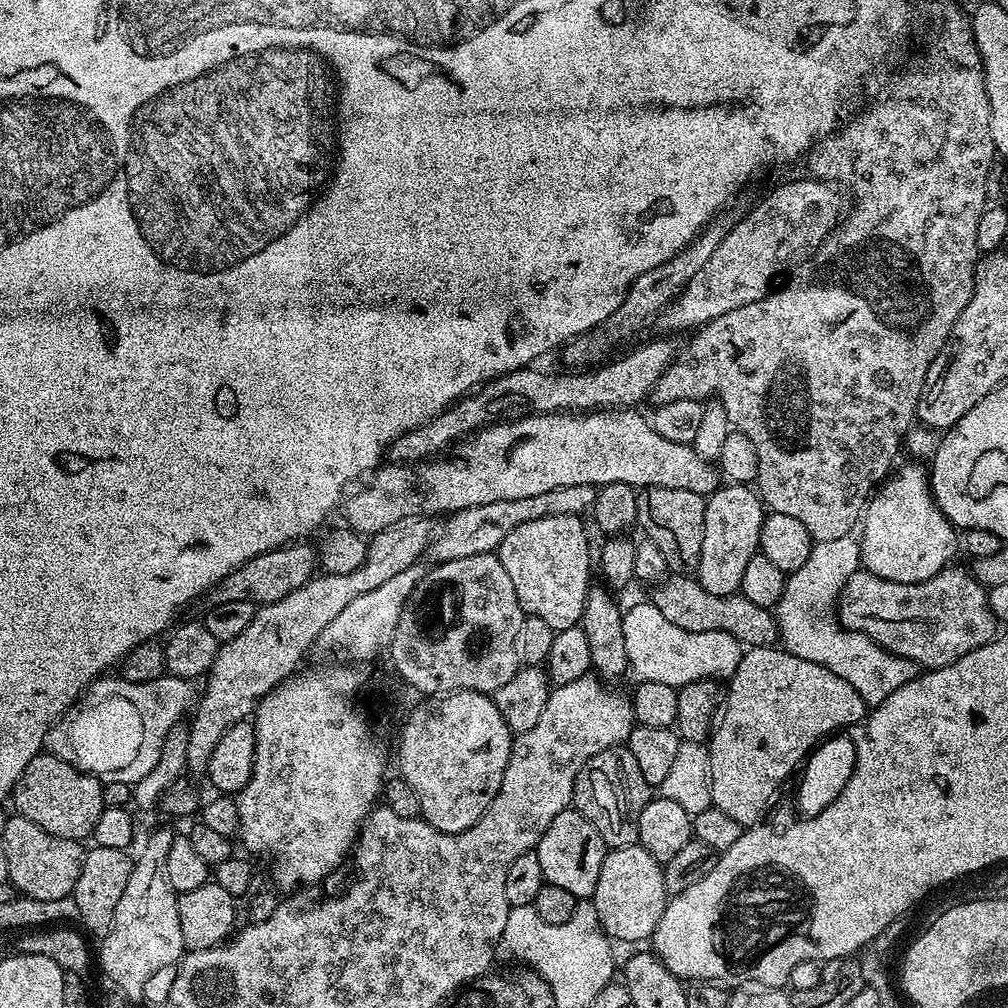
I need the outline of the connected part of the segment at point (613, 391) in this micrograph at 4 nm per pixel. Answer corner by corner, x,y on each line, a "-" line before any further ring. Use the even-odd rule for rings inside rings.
652,340
594,372
572,370
569,376
547,376
539,372
536,366
529,366
495,376
493,380
485,380
468,395
449,403
434,418
423,421
412,430
406,430
406,434
388,445
387,459
394,464
415,465
419,461
439,457
443,448
471,437
473,432
493,422
503,422
509,418
542,416
546,412
583,414
597,410
635,409
640,406
636,404
651,397
653,386
658,378
662,378
677,351
677,345
672,345
668,340

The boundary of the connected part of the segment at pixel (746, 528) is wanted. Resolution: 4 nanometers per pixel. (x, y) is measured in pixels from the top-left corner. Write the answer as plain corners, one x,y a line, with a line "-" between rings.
725,483
704,501
706,518
702,530
702,554
694,573
695,579
710,594
734,596
740,591
746,562
758,554
760,527
766,515
766,505
757,489
746,484

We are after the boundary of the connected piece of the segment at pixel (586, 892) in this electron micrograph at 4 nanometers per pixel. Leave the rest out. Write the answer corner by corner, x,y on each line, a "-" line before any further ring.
570,806
562,814
558,814
558,818
550,822
550,826
546,826
546,834
542,834
534,851
538,854
538,863
542,865
544,882
574,894
577,901
587,901
594,894
594,890
600,887
598,873
602,870
606,845
602,834
598,834
598,830
594,830
592,823
581,812
576,811
575,807

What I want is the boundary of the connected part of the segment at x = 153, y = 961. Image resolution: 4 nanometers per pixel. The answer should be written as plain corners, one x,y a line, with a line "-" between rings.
160,828
145,842
140,857
135,857
118,910
114,910
112,929
103,937
100,952
98,948
99,967
104,967
125,996
140,998
152,975
163,968
171,969
186,951
178,922
178,894
166,878
166,854
170,854
176,835
173,829

